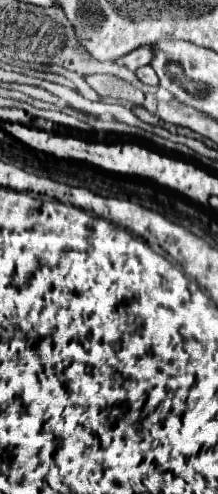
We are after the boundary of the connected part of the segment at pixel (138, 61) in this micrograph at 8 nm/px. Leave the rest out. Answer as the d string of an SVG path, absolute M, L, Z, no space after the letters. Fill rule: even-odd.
M142 46L138 50L132 50L132 54L126 54L126 58L120 60L120 64L124 64L130 70L138 70L144 64L150 64L154 60L154 48L152 46Z

